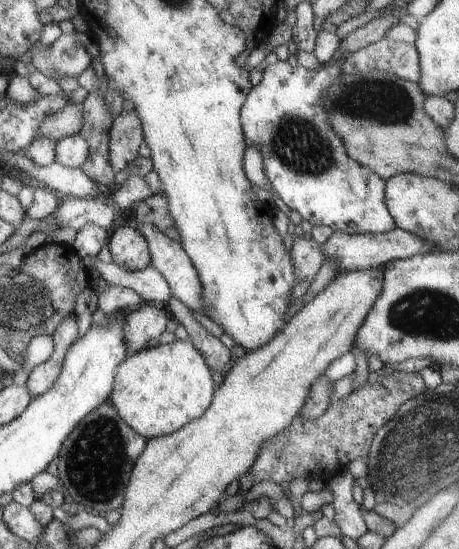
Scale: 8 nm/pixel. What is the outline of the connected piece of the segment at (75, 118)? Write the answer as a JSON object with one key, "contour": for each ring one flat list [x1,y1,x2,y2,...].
{"contour":[[69,102,61,112,50,115,37,130,39,136,59,141,68,135,80,133,84,127,83,110,81,106]]}

